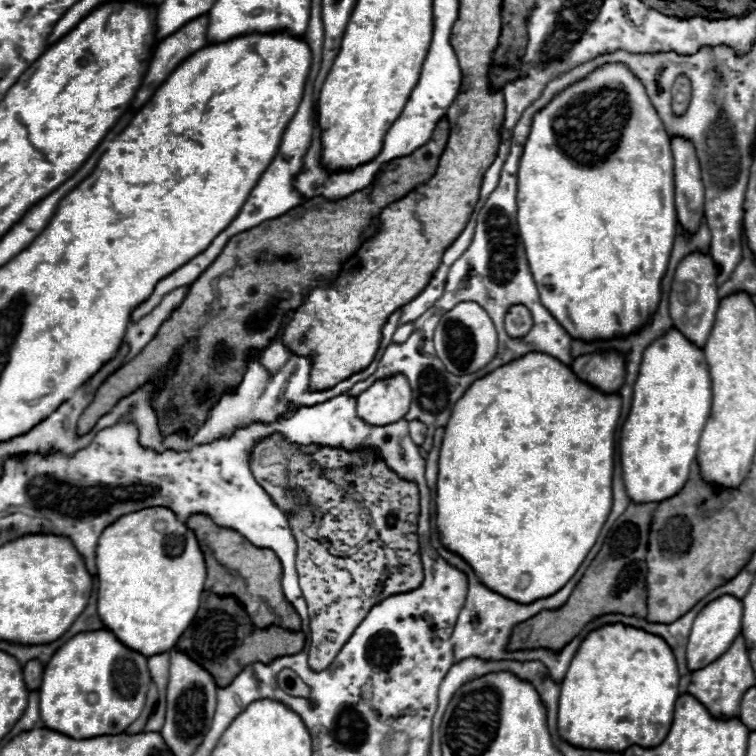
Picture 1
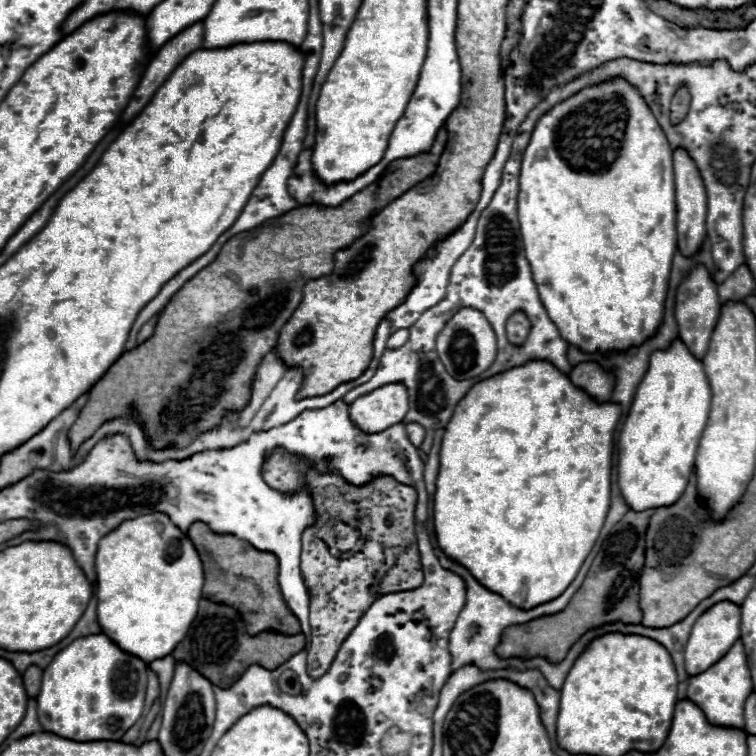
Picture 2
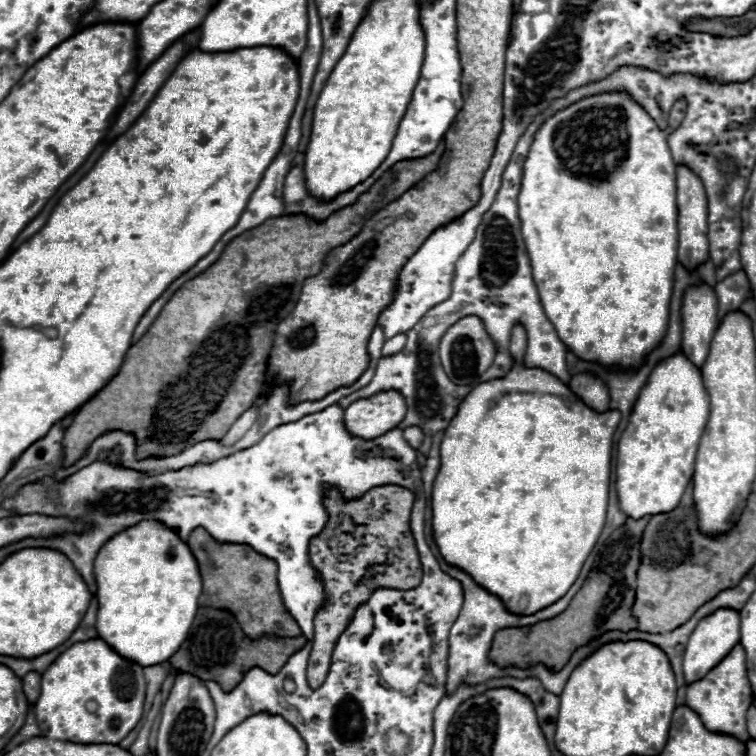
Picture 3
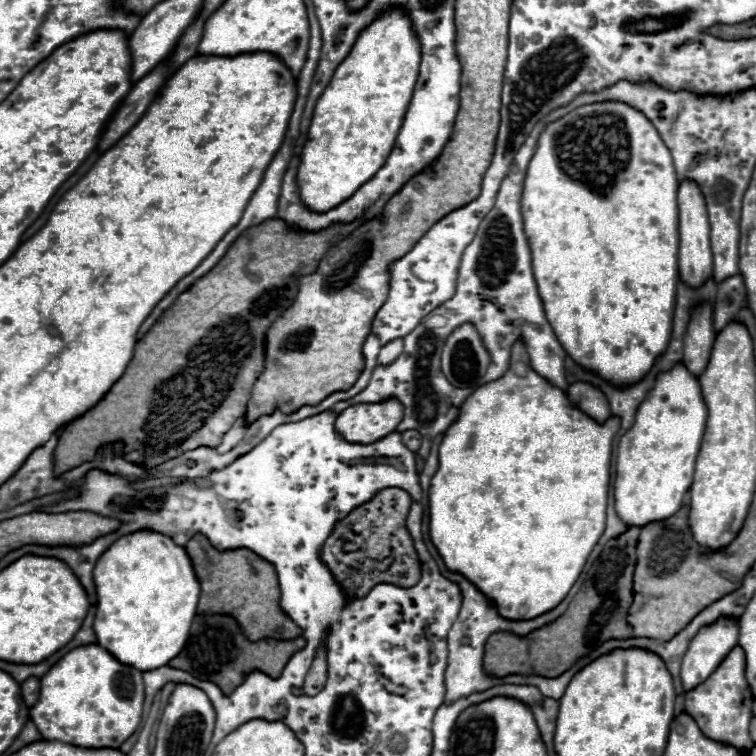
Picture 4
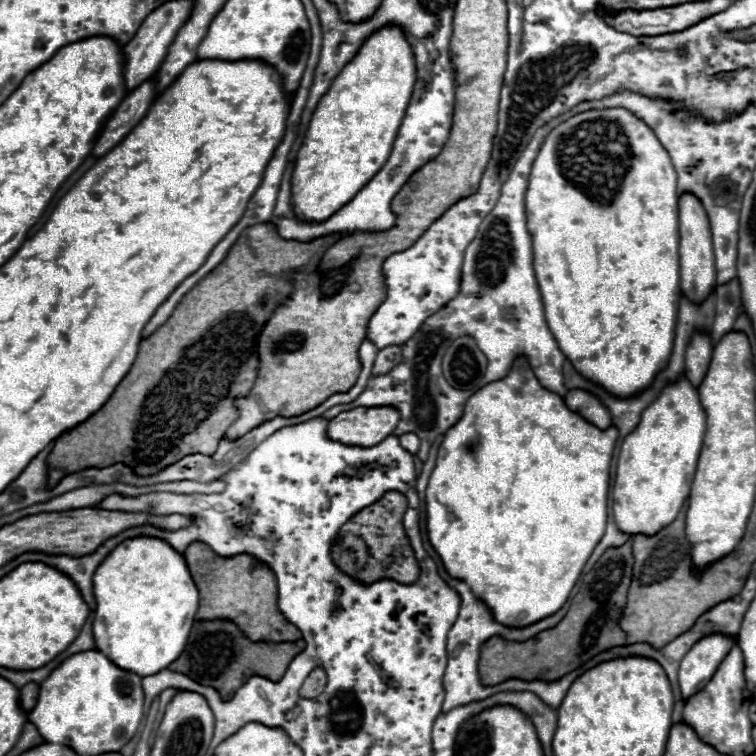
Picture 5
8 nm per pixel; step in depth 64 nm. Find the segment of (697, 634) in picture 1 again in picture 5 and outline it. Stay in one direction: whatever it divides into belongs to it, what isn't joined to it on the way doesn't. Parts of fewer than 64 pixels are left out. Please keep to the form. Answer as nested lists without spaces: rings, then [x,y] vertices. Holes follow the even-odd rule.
[[[708,634],[700,638],[694,644],[694,648],[690,648],[688,656],[684,656],[680,662],[680,672],[678,672],[678,684],[684,700],[702,690],[704,684],[710,682],[720,662],[726,658],[726,654],[734,644],[736,640],[730,636]]]

